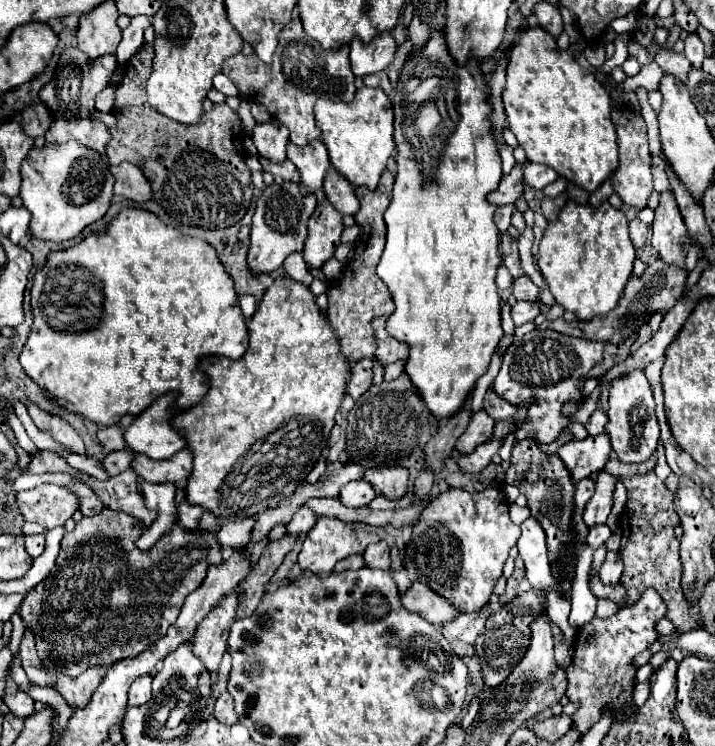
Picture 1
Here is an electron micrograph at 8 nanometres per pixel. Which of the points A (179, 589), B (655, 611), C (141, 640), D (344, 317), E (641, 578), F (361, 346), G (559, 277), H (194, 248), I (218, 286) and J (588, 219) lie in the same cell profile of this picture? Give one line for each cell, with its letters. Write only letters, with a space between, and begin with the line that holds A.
A C
B
D F
E
G J
H I

